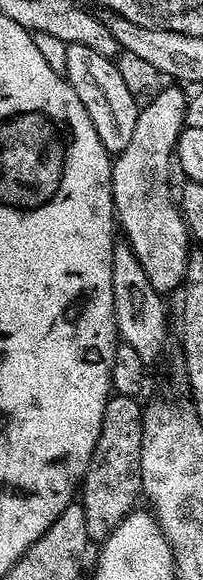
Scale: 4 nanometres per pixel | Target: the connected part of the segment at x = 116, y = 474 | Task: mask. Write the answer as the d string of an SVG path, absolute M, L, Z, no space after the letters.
M111 395L106 400L100 435L90 456L86 474L80 486L80 504L84 523L91 539L105 539L135 508L134 500L142 493L142 410L143 402L137 396Z

